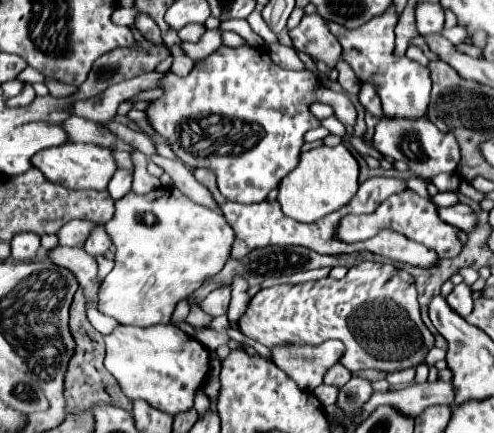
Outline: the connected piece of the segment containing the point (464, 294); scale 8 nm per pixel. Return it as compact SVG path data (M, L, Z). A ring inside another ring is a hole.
M460 283L460 285L456 285L454 289L452 289L452 293L446 297L446 303L458 313L458 315L462 315L462 317L466 317L466 315L470 315L472 313L472 291L470 291L470 287L466 285L466 283Z

